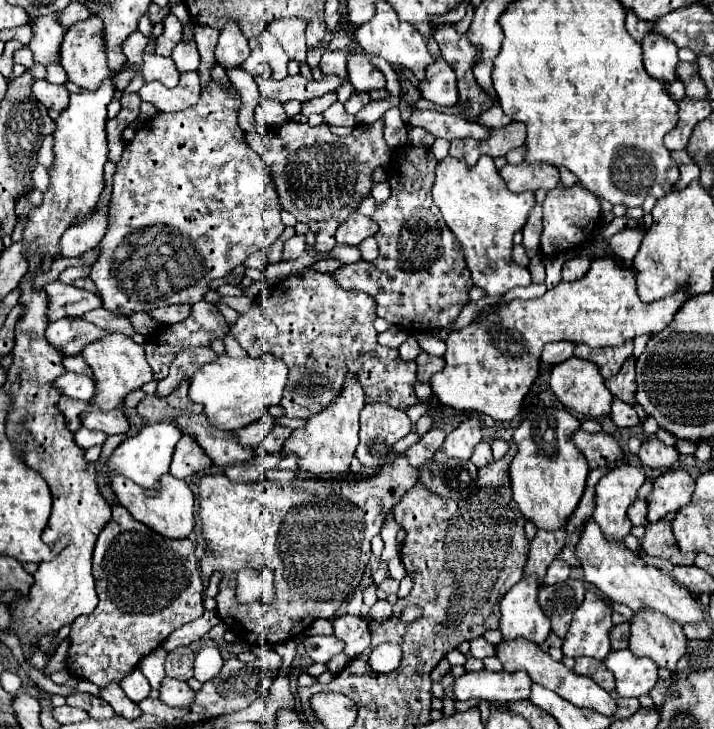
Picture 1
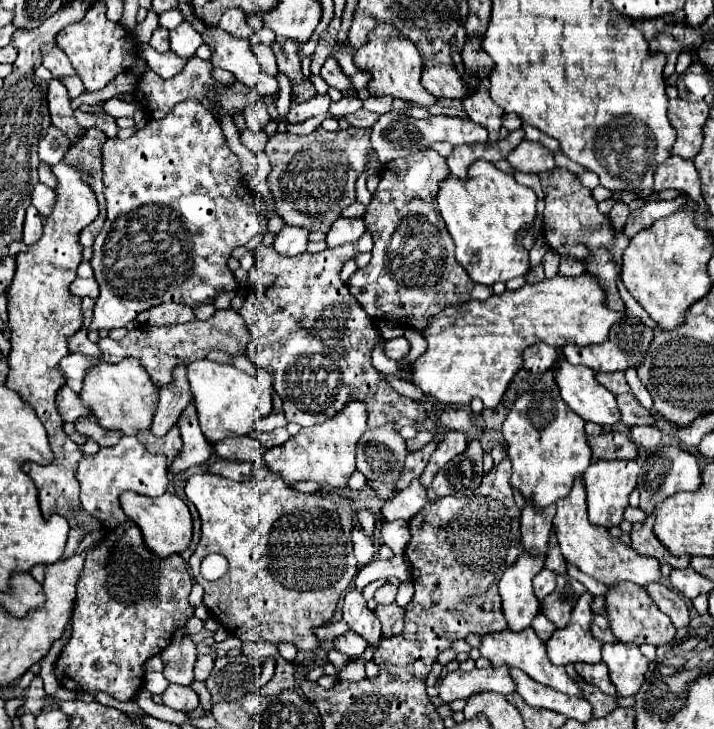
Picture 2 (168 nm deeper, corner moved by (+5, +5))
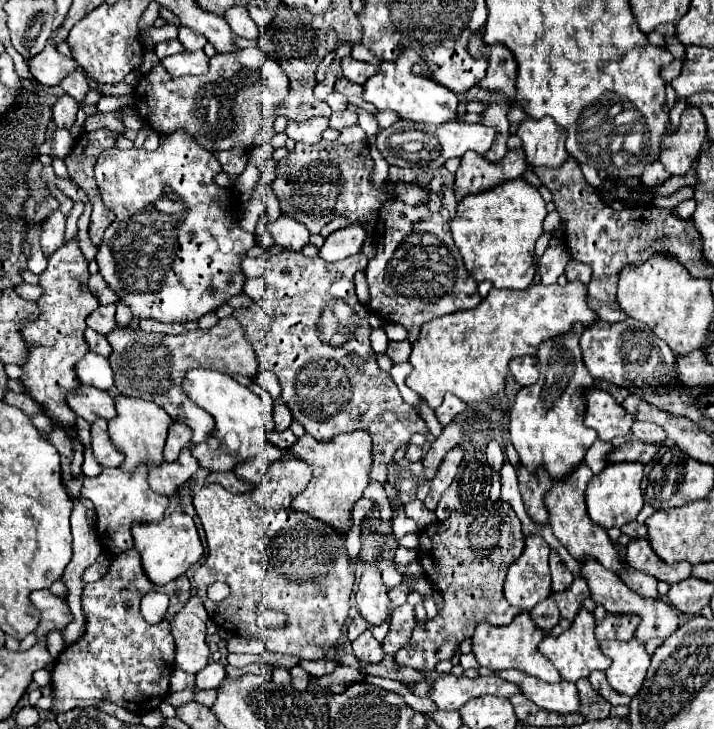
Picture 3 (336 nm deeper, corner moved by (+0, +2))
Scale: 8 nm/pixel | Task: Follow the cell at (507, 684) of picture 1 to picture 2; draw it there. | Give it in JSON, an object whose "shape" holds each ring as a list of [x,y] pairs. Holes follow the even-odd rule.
{"shape":[[[509,666],[499,668],[485,668],[485,670],[455,670],[449,672],[439,684],[439,698],[443,702],[453,702],[459,698],[469,698],[479,692],[499,692],[499,694],[513,694],[515,682],[509,674]]]}

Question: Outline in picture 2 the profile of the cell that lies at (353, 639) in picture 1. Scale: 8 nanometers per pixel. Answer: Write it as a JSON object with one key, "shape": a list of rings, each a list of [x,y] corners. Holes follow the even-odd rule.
{"shape":[[[349,590],[343,598],[343,620],[353,632],[365,638],[369,644],[377,644],[381,638],[381,622],[373,610],[369,610],[359,590]]]}

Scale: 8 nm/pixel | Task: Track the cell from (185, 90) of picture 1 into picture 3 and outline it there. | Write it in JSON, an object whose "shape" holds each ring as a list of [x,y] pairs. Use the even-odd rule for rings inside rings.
{"shape":[[[258,47],[240,49],[236,53],[216,53],[204,75],[172,77],[162,65],[152,67],[140,77],[134,89],[138,115],[152,125],[154,131],[170,135],[184,129],[206,151],[218,153],[240,147],[250,151],[268,145],[274,131],[274,109],[288,95],[288,77]]]}

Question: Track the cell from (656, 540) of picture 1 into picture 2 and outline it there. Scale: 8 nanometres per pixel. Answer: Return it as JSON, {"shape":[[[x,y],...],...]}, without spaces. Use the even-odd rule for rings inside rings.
{"shape":[[[653,514],[647,516],[645,522],[635,524],[633,530],[631,530],[631,546],[633,546],[639,554],[659,558],[659,562],[667,562],[667,564],[671,564],[673,568],[687,568],[687,566],[689,566],[689,556],[675,558],[675,556],[663,546],[663,542],[659,542],[659,538],[655,536],[653,524],[655,524]]]}

